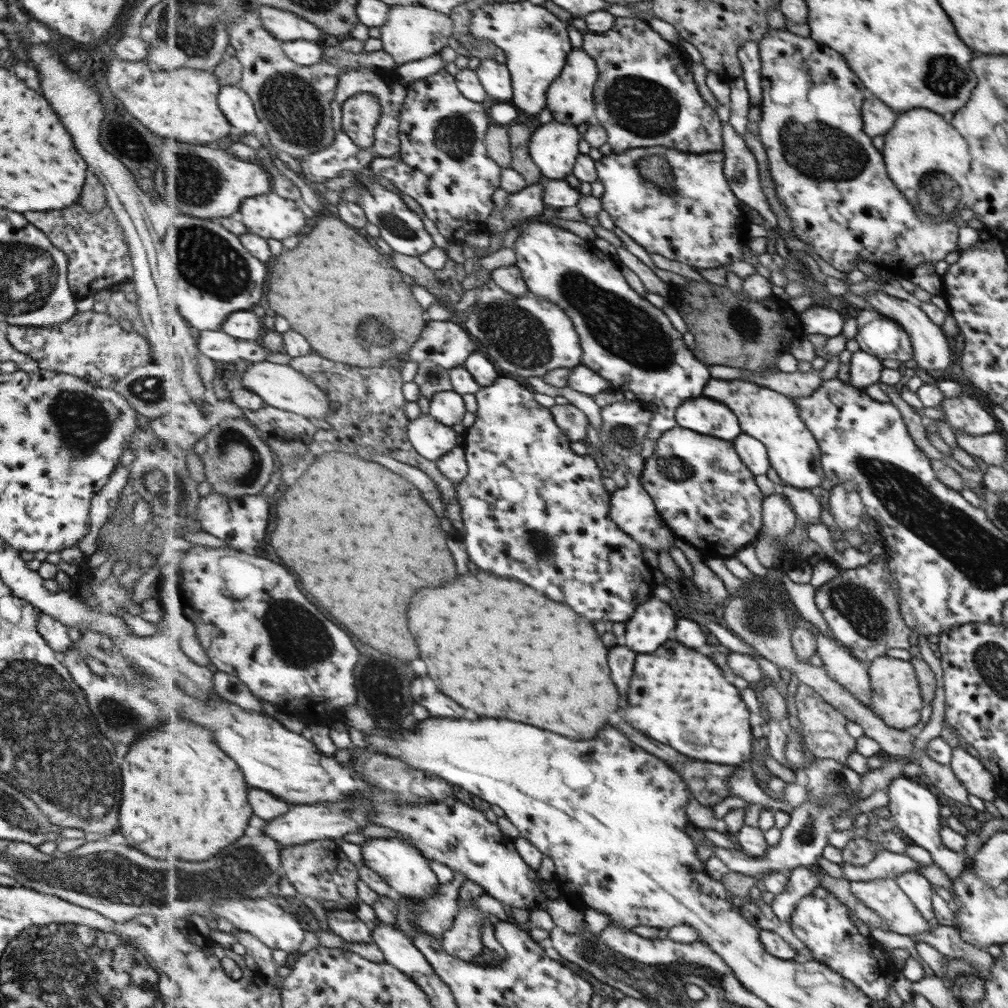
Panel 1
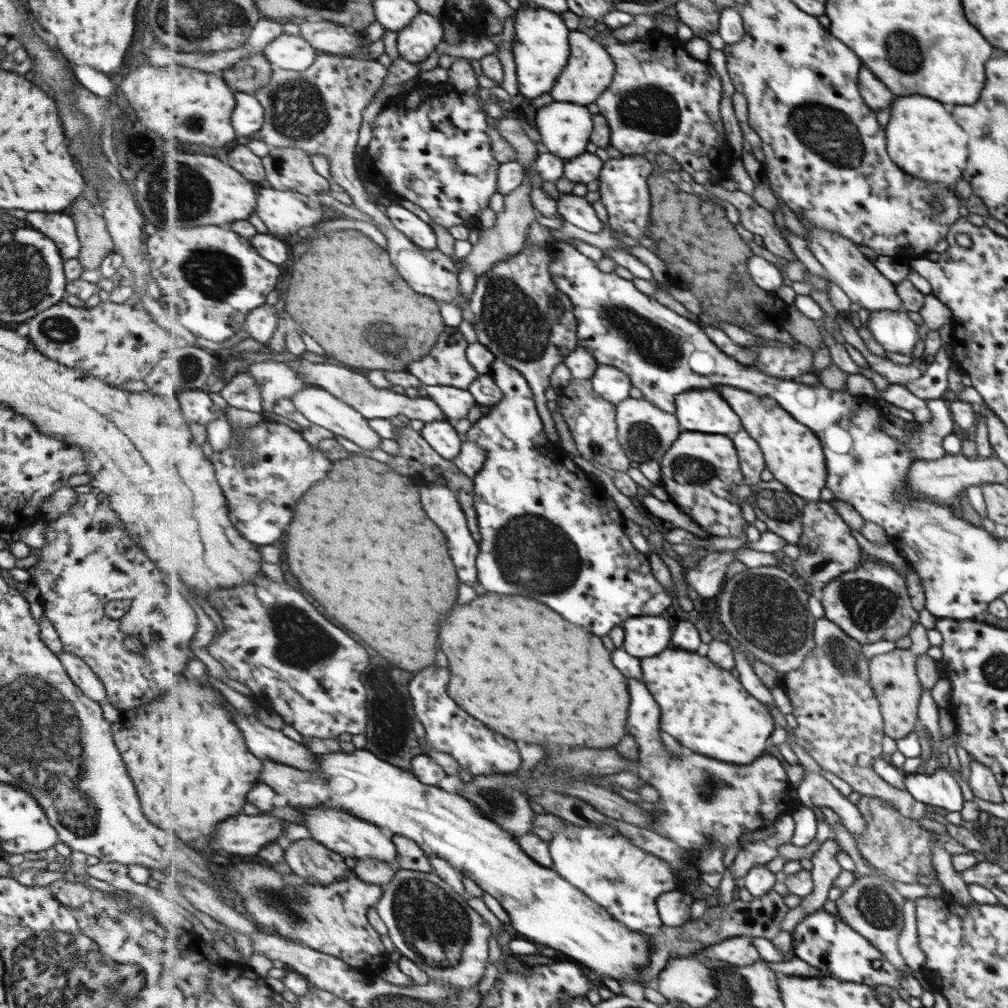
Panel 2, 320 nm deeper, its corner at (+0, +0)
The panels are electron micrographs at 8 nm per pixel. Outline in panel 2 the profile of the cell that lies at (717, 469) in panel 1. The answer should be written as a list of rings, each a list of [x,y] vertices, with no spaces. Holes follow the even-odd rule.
[[[682,431],[660,463],[663,488],[677,506],[680,506],[695,522],[715,536],[741,536],[749,525],[741,511],[741,499],[733,495],[733,490],[743,484],[745,476],[738,457],[738,449],[732,436],[709,434],[706,432]]]

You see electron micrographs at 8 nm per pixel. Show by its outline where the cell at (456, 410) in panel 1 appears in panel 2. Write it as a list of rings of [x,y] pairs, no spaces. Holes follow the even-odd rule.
[[[426,385],[427,396],[431,397],[448,416],[451,423],[467,418],[477,403],[469,389],[449,385]]]

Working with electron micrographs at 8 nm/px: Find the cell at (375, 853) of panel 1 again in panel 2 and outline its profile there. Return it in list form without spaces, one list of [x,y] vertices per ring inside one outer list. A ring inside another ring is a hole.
[[[301,808],[301,824],[310,831],[310,836],[345,858],[373,858],[391,863],[396,872],[400,869],[397,865],[397,848],[391,837],[381,832],[381,827],[367,822],[358,816],[343,812],[339,808]]]

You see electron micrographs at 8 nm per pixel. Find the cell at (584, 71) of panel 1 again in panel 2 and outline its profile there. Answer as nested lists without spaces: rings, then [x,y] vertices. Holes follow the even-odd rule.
[[[570,31],[571,56],[565,70],[559,75],[558,82],[551,89],[551,96],[557,102],[574,102],[589,106],[612,86],[618,68],[607,47],[595,37],[581,31]]]

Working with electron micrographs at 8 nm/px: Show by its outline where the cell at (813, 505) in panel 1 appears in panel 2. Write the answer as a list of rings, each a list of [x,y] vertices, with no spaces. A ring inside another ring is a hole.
[[[775,478],[757,485],[743,500],[751,501],[756,518],[766,524],[767,530],[776,532],[790,544],[797,544],[804,531],[802,520],[807,502]]]

